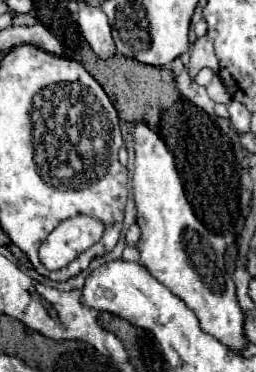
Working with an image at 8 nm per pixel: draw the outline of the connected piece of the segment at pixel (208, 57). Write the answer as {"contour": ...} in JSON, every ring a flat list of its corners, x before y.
{"contour":[[209,36,197,38,197,42,191,46,191,60,189,60,189,76,195,78,197,72,201,68,211,68,211,70,219,70,217,66,217,58,213,52,213,42]]}

